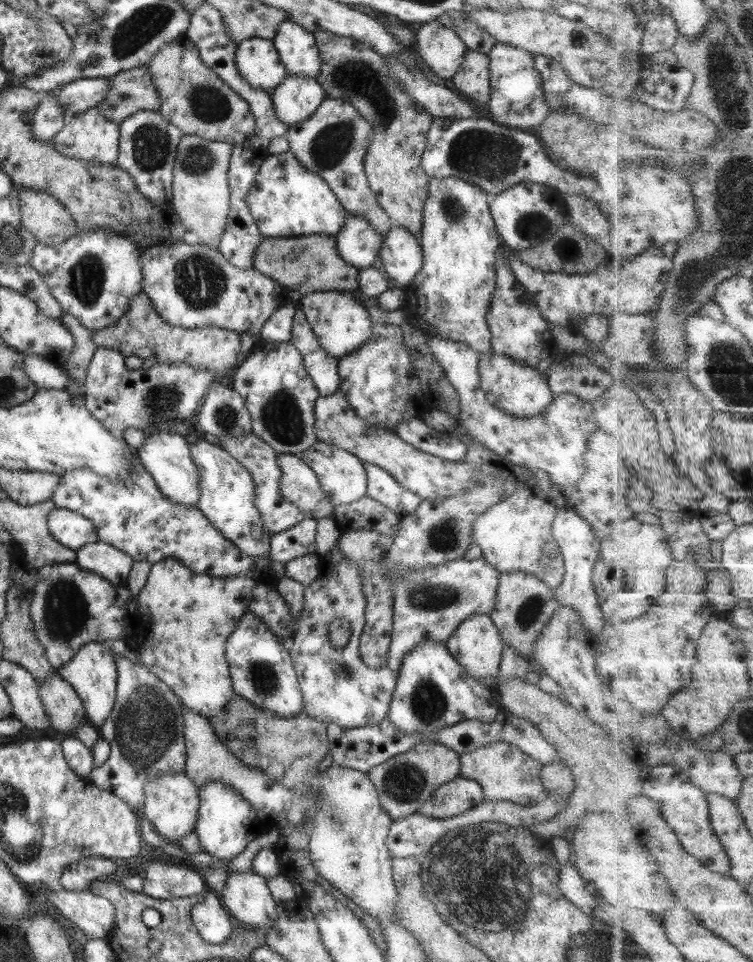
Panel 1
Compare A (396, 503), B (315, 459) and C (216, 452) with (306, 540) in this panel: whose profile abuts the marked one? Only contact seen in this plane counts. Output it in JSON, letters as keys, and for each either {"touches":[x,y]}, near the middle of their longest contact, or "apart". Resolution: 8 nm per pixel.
{"A":"apart","B":"apart","C":{"touches":[269,545]}}

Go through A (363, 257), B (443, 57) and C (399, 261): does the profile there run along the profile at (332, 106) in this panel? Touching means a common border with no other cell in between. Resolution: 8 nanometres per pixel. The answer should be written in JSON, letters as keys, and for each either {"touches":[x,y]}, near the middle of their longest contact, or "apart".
{"A":{"touches":[368,222]},"B":"apart","C":{"touches":[387,230]}}

